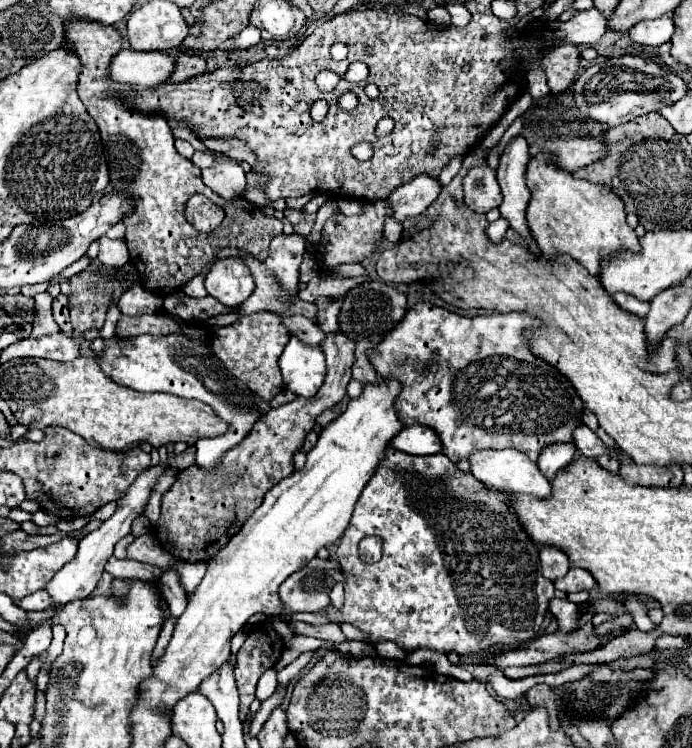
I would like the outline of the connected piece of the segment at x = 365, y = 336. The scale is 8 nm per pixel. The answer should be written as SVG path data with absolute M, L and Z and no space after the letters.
M366 281L346 293L346 297L342 299L342 307L340 307L340 329L346 331L348 335L352 335L356 341L356 363L352 367L354 379L358 379L362 383L378 381L374 367L366 359L366 349L380 343L384 339L384 335L394 329L394 325L402 319L404 313L406 313L406 295L398 293L394 287L390 287L386 283Z

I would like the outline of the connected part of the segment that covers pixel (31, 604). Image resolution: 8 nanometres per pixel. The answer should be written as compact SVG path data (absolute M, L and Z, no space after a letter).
M44 589L42 591L36 591L36 593L32 593L32 595L28 595L26 599L24 599L24 603L22 605L18 605L20 609L28 609L28 611L32 611L32 609L46 609L50 603L48 603L50 599L46 597L46 593L44 593Z

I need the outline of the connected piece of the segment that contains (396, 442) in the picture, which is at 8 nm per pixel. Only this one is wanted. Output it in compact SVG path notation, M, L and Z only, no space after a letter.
M422 425L404 427L390 441L390 445L394 449L400 449L410 455L432 455L432 453L436 455L438 451L442 451L442 443L440 443L438 435L430 427L422 427Z

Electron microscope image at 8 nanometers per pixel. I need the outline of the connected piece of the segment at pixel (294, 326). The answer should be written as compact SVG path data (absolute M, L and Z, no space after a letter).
M294 315L294 317L282 317L286 329L290 331L290 335L296 335L300 337L306 345L320 345L322 339L326 337L324 331L310 319L306 317L300 317L300 315Z

